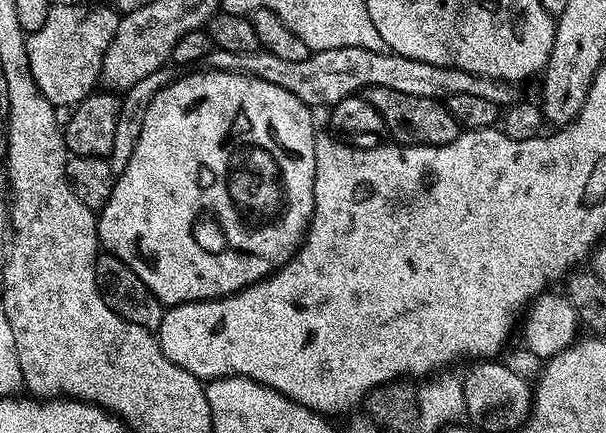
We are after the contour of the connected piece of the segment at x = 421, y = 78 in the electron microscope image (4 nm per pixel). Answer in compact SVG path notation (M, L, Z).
M215 47L203 63L208 70L237 72L251 75L261 81L269 81L269 85L281 85L281 89L289 89L293 97L297 97L312 109L330 109L345 97L366 92L369 87L397 89L397 93L440 101L457 93L473 93L473 97L485 97L500 105L510 104L513 99L512 84L503 83L500 79L486 79L480 75L465 73L456 67L437 67L413 61L409 57L401 57L386 50L329 49L308 54L305 61L281 61L281 57L262 49L249 53L231 53L229 50Z

